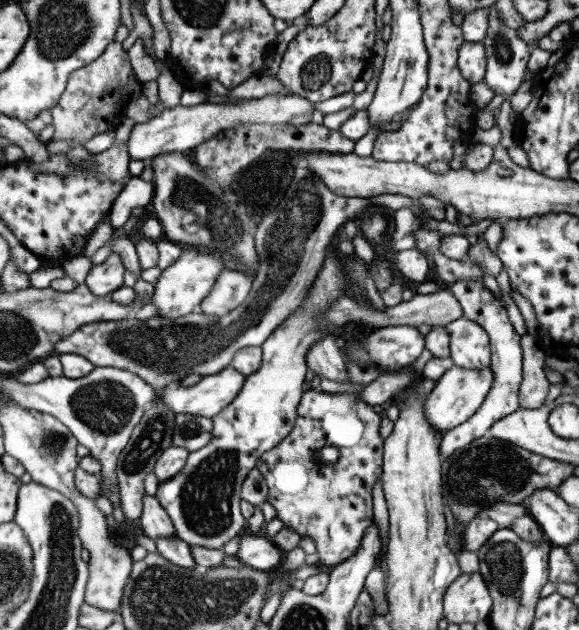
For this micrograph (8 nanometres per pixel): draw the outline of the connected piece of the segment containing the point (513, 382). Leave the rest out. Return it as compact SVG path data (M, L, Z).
M460 280L451 283L449 291L458 300L463 316L476 322L488 334L490 346L489 368L492 370L492 385L487 391L481 406L477 407L477 410L466 422L458 424L455 428L442 434L441 441L439 441L439 456L441 459L453 454L457 448L463 448L469 442L487 435L491 424L511 414L518 407L517 395L522 375L520 336L513 331L503 305L483 286L482 280Z

